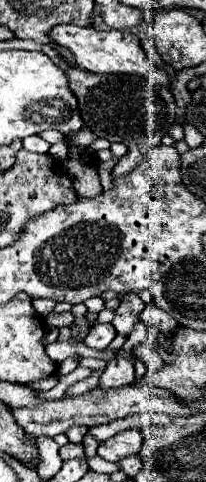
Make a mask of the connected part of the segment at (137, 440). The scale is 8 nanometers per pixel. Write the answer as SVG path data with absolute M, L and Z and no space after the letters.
M125 429L117 433L115 437L107 439L105 443L99 445L99 457L105 457L107 461L119 461L129 455L139 455L139 445L141 445L141 429Z

